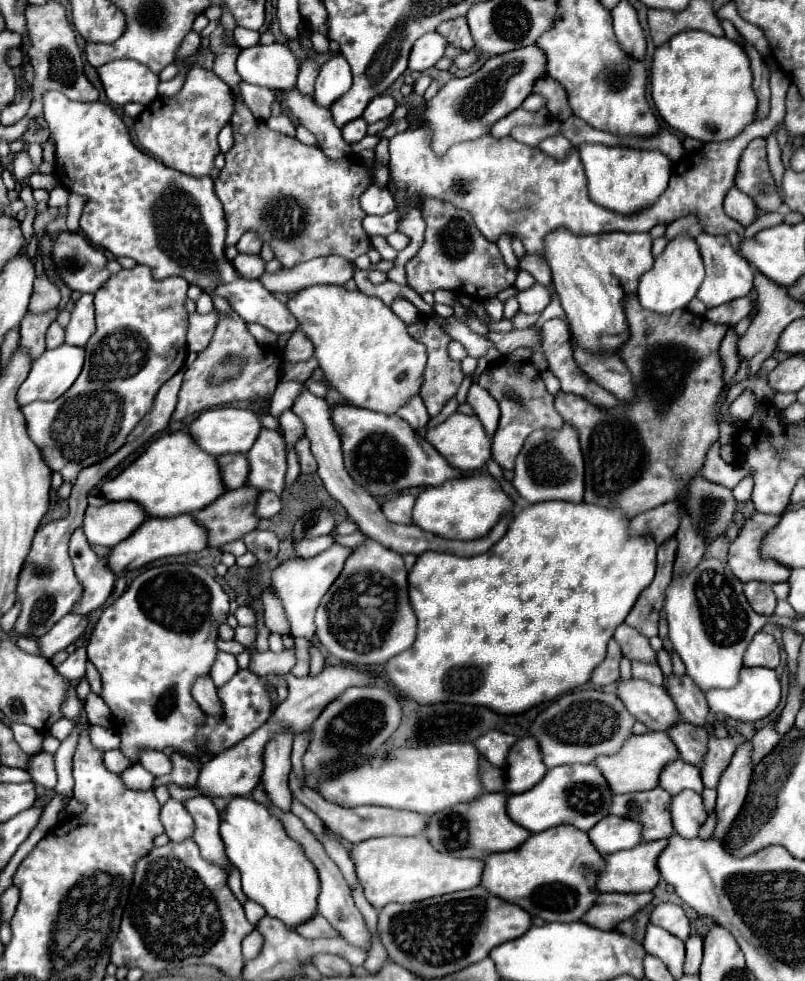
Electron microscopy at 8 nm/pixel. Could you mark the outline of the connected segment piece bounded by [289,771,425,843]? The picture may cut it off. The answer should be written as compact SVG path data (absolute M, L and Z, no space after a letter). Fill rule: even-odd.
M291 771L289 775L289 787L293 791L293 795L305 805L309 807L323 823L329 831L339 833L339 837L347 839L349 843L359 843L365 839L373 839L373 837L385 837L385 835L419 835L425 829L425 817L419 813L411 813L411 811L397 811L397 809L387 809L387 807L339 807L335 803L325 801L319 793L315 793L311 787L301 785L301 781L295 777L295 773ZM331 809L341 809L341 811L331 811Z

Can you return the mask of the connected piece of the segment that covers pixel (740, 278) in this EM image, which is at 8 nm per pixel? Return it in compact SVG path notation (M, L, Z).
M703 233L697 237L697 245L705 263L705 281L697 291L697 299L701 299L707 307L715 307L739 297L747 297L753 289L753 269L747 261L731 247L725 235L709 235Z

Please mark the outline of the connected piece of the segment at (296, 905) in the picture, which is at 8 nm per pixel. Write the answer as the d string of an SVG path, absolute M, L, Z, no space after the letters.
M233 797L227 803L227 809L223 813L221 821L221 837L225 843L227 857L233 861L233 865L241 871L243 881L243 893L247 899L253 899L255 903L263 905L269 917L275 917L287 925L287 929L295 929L295 925L301 925L311 917L311 913L317 913L317 895L319 895L319 877L315 873L315 867L307 861L307 857L301 853L301 847L287 837L283 831L283 825L269 815L267 807L245 797Z

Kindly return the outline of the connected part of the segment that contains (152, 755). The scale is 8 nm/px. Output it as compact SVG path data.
M143 749L139 754L139 763L153 775L161 777L171 773L171 759L163 751Z

